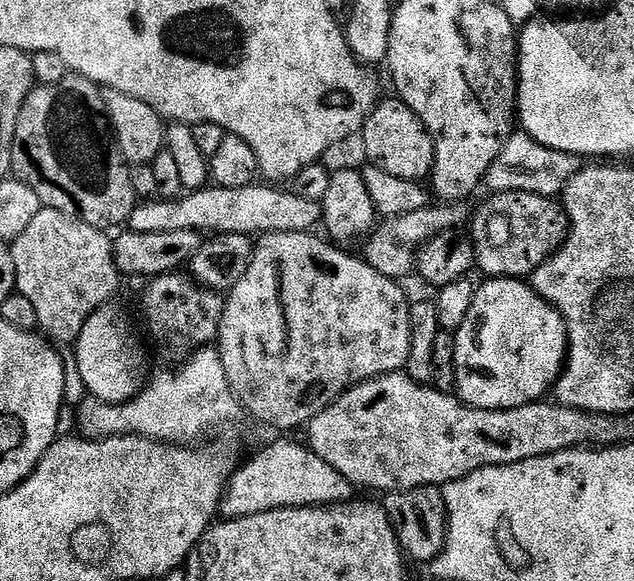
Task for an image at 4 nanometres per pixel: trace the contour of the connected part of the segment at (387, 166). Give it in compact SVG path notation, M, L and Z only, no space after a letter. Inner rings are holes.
M398 98L385 100L376 103L362 126L364 154L372 160L370 163L374 167L385 174L418 182L426 181L431 175L431 167L435 165L435 144L427 133L427 127L402 100Z

